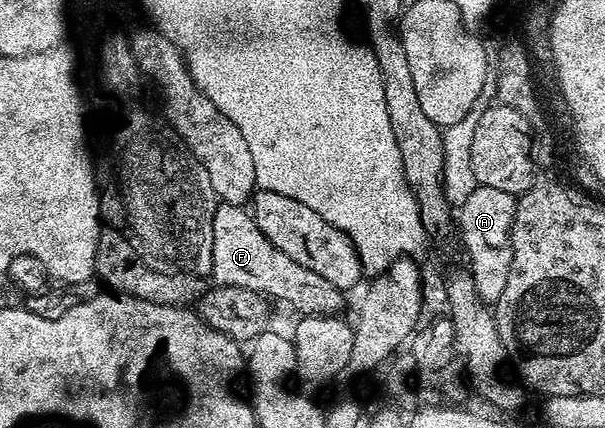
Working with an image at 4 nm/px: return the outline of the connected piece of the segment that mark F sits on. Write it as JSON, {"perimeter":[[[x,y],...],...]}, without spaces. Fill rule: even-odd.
{"perimeter":[[[221,202],[214,213],[212,226],[212,274],[211,282],[218,287],[245,287],[251,291],[258,291],[273,300],[285,299],[294,310],[306,315],[340,315],[343,312],[345,292],[338,289],[331,281],[325,281],[320,274],[306,269],[306,265],[298,265],[298,261],[290,261],[282,249],[275,247],[271,241],[258,229],[251,214],[239,203]]]}

